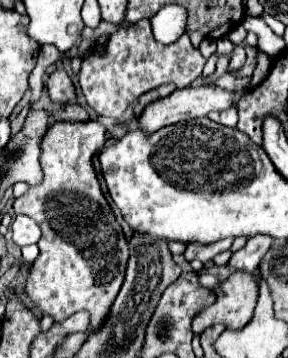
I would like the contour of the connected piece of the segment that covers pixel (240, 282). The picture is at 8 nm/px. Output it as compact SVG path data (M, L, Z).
M235 270L229 278L219 284L215 302L203 308L193 318L193 332L201 334L213 324L225 324L231 330L243 328L253 316L257 296L259 288L253 274L245 270Z

